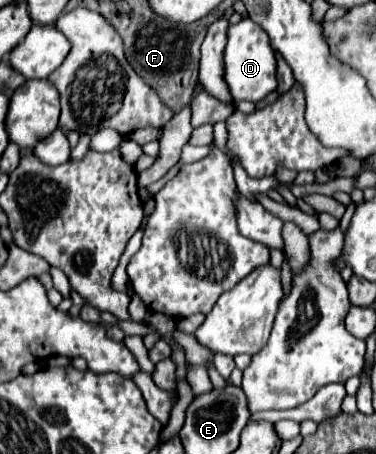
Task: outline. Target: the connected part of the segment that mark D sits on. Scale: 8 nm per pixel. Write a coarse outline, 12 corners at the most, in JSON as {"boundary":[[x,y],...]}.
{"boundary":[[252,19],[228,27],[226,83],[234,101],[278,87],[270,39]]}

